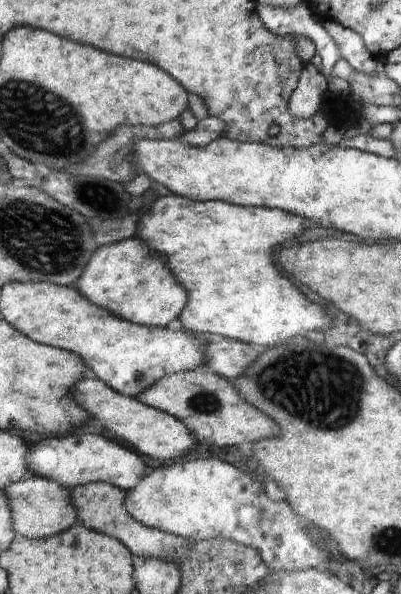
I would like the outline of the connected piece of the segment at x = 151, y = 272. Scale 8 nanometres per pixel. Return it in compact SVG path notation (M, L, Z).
M136 236L97 249L81 274L76 289L91 302L106 308L106 311L112 312L115 316L148 327L166 328L168 324L177 322L189 303L187 289L171 272L165 257L153 250L146 240Z

